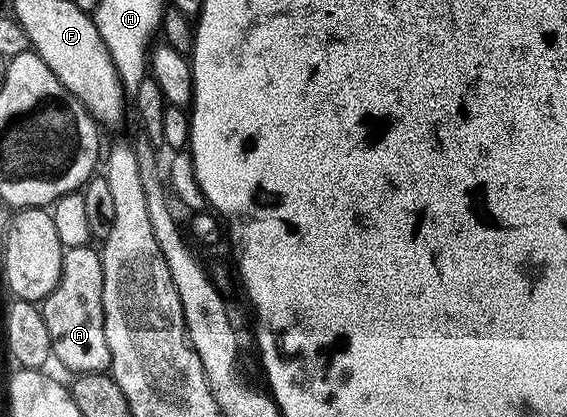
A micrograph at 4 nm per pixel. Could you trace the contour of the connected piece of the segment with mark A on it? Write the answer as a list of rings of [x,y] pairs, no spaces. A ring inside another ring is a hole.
[[[92,246],[67,249],[63,253],[61,282],[41,307],[41,314],[45,320],[49,338],[51,340],[51,353],[71,375],[86,375],[88,373],[107,373],[111,369],[110,349],[107,345],[107,333],[104,330],[103,310],[103,274],[105,263],[99,251]]]

